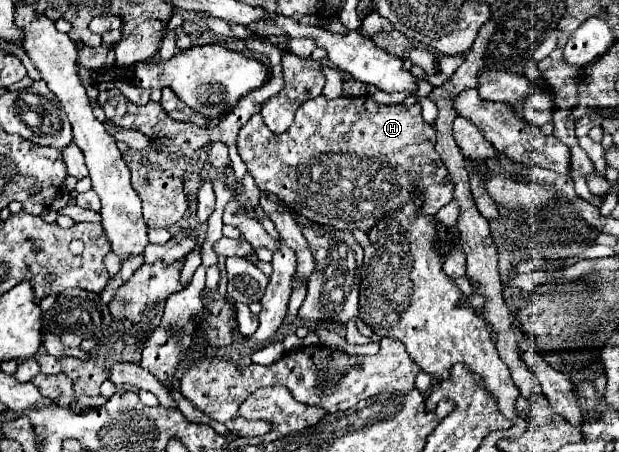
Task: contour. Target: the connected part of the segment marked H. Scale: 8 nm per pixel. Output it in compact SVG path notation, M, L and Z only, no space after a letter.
M318 95L306 103L300 105L300 109L296 111L294 123L290 125L288 131L284 133L274 133L266 127L266 123L262 121L262 115L252 115L250 121L240 129L238 133L238 153L242 157L242 161L248 167L248 173L254 177L256 185L260 191L272 191L274 195L278 195L288 207L292 207L298 215L320 223L320 225L328 225L334 229L344 229L344 231L354 231L360 229L364 233L368 233L382 217L390 215L392 211L396 211L398 207L414 201L414 193L418 193L418 199L422 199L422 205L418 209L418 215L436 215L444 205L448 205L454 199L454 183L448 177L448 171L440 159L440 155L434 149L434 139L436 139L436 131L432 125L424 123L422 119L422 105L414 103L410 107L406 105L380 105L376 103L370 95L362 95L362 97L338 97L338 99L326 99L324 95Z

